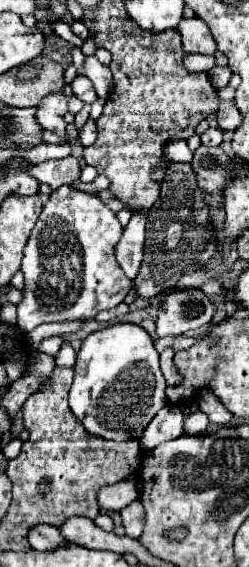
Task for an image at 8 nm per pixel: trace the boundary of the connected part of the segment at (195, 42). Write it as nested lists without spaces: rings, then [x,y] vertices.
[[[198,17],[182,19],[180,27],[176,27],[176,29],[180,29],[184,53],[210,55],[216,51],[216,41],[212,39],[212,33],[202,19],[198,19]]]

